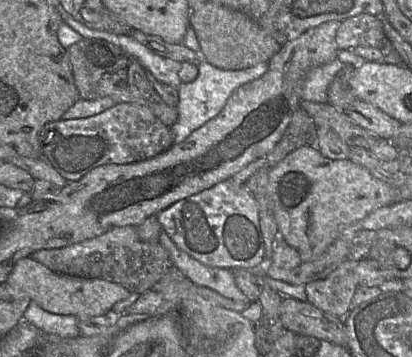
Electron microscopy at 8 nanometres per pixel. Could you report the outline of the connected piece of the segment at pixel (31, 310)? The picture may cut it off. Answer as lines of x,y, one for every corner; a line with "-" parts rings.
32,300
23,314
23,321
47,334
56,334
61,337
80,336
78,317
50,313

